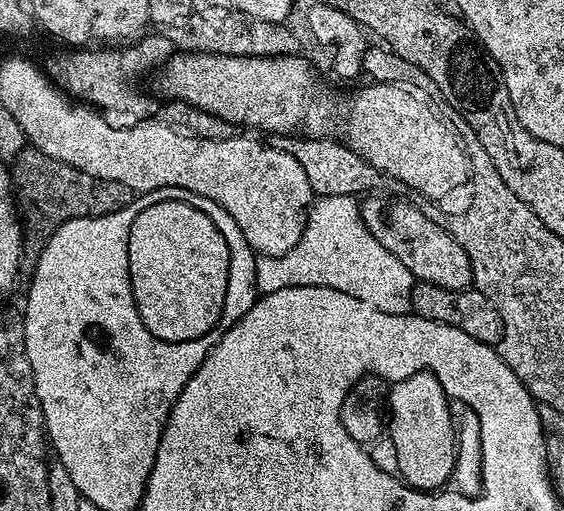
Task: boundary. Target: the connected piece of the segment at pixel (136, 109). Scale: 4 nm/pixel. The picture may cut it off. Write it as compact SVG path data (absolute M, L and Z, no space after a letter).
M144 34L138 40L120 47L118 50L59 50L56 56L51 56L45 63L45 71L51 77L52 84L63 89L68 96L88 106L94 106L102 112L108 120L114 122L118 127L131 128L135 124L148 123L156 115L157 101L151 96L146 96L139 89L138 80L150 70L154 69L160 62L166 61L172 55L170 35L151 36Z

